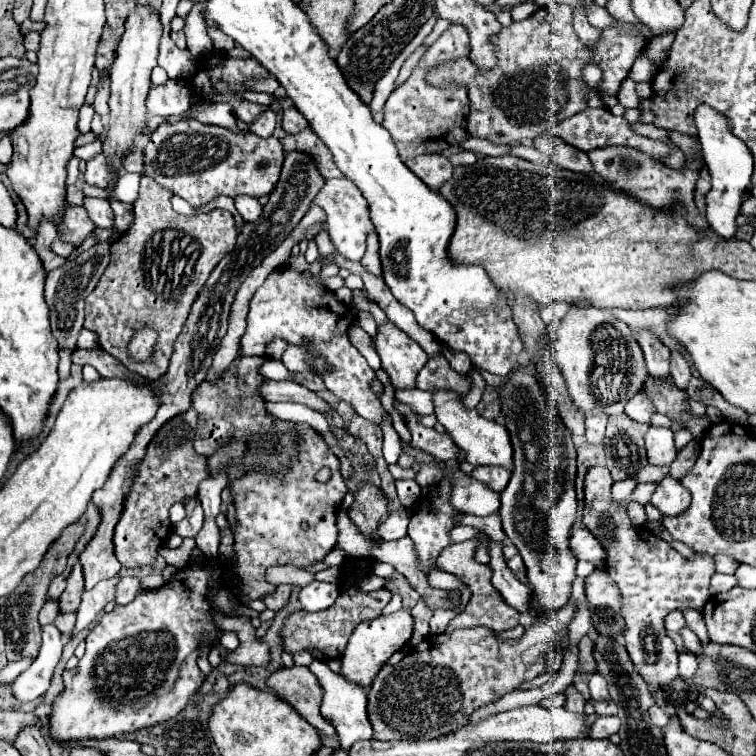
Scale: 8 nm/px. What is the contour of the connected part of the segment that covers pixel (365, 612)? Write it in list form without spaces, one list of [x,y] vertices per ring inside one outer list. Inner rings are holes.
[[[358,580],[348,582],[342,586],[340,596],[336,598],[334,606],[322,610],[322,612],[304,612],[296,610],[292,612],[282,626],[282,648],[284,652],[294,654],[300,651],[308,651],[314,654],[314,658],[319,660],[332,660],[340,658],[342,650],[346,650],[346,642],[350,640],[350,634],[354,628],[370,618],[376,618],[382,614],[384,606],[390,602],[392,594],[390,590],[374,590],[374,592],[364,592],[358,586]]]

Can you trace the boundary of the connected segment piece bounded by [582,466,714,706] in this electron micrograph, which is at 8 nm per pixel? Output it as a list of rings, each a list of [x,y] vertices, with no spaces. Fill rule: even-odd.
[[[592,466],[584,478],[584,514],[582,524],[588,528],[606,550],[606,572],[618,584],[622,592],[622,616],[626,620],[624,640],[630,660],[640,676],[646,680],[656,704],[666,704],[664,684],[678,676],[678,650],[672,638],[666,634],[664,616],[676,608],[702,608],[708,598],[708,584],[714,574],[714,558],[706,554],[694,554],[692,558],[680,556],[668,542],[654,536],[642,526],[630,524],[630,520],[618,514],[616,502],[610,496],[614,480],[610,470]]]

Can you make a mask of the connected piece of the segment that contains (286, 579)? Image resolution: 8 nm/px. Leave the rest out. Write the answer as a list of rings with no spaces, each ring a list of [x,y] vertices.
[[[274,566],[274,570],[270,570],[270,574],[266,574],[266,580],[272,580],[276,584],[296,584],[296,586],[306,586],[310,580],[314,580],[314,576],[302,568],[294,568],[294,566]]]

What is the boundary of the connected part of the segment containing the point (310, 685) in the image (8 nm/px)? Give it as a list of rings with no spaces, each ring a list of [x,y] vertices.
[[[308,666],[280,668],[268,678],[268,686],[272,686],[280,698],[294,706],[296,712],[306,718],[318,732],[330,738],[336,736],[334,726],[320,714],[322,684],[318,684],[318,678],[314,678]]]

